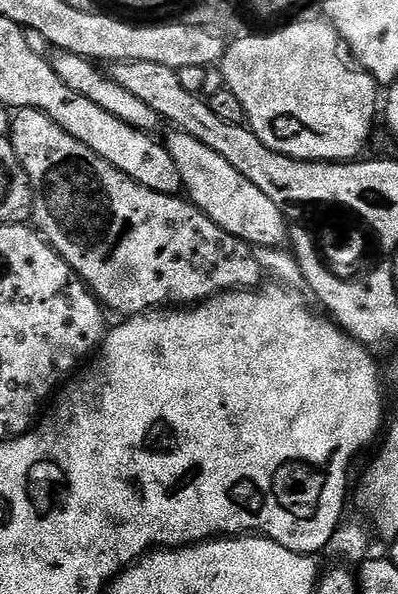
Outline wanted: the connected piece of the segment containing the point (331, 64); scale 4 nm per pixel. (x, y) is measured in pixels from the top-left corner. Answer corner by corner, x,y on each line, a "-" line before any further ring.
298,20
267,36
233,41
221,58
220,71
226,87
240,98
245,123
264,146
297,160
350,162
363,155
362,147
374,128
374,111
380,108
380,85
347,59
342,36
329,20

